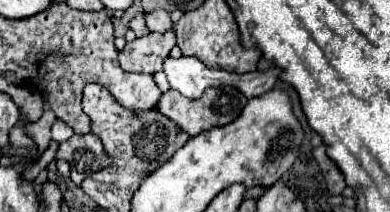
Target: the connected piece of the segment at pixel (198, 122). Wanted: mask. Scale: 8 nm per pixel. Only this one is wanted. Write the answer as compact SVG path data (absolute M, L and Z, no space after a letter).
M218 86L218 88L204 90L202 98L198 98L198 100L186 98L182 94L178 94L178 90L168 90L158 100L156 108L164 116L172 118L184 132L188 132L190 136L196 136L202 130L208 130L208 128L214 128L214 126L224 126L224 124L232 122L242 112L246 102L248 102L248 98L244 94L238 94L238 90L234 90L234 86Z

